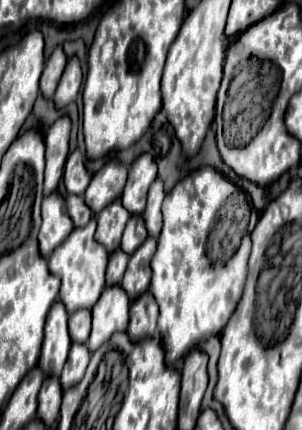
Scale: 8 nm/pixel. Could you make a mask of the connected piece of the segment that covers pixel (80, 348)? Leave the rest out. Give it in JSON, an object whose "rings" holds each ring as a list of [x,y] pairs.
{"rings":[[[72,343],[66,367],[62,369],[62,375],[60,375],[60,383],[64,389],[72,387],[74,383],[78,383],[84,377],[88,361],[90,361],[88,347],[84,343]]]}

